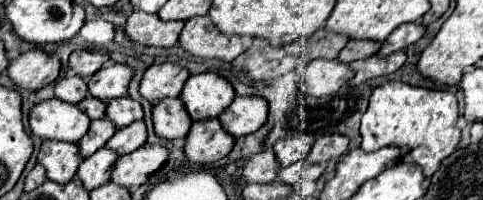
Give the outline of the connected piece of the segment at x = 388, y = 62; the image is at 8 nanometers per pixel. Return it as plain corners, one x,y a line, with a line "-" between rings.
396,51
388,57
378,57
378,55
372,55
372,57
366,57
366,59
358,59
354,61
350,67
356,71
352,83
354,85
360,85
372,77
382,77
382,75
392,75
396,73
406,61
406,51

